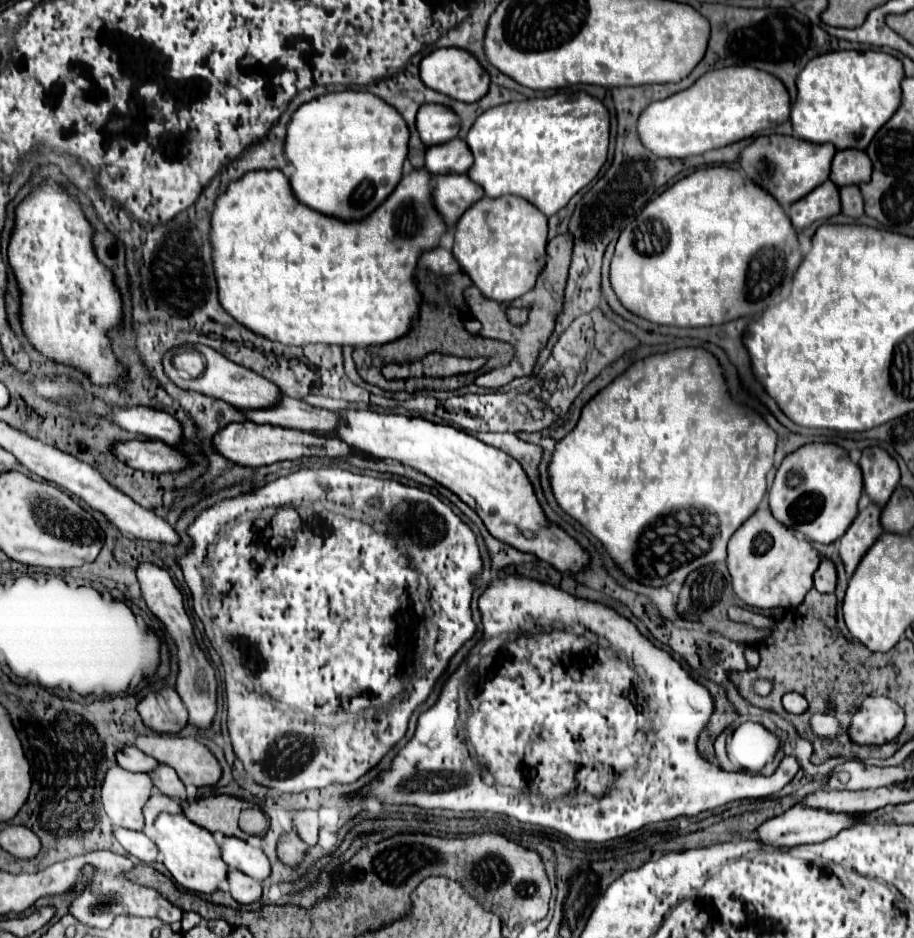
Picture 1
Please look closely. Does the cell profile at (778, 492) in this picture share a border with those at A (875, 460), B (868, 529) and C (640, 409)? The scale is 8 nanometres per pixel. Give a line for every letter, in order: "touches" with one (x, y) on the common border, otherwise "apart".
A: touches (862, 476)
B: touches (849, 526)
C: touches (767, 490)

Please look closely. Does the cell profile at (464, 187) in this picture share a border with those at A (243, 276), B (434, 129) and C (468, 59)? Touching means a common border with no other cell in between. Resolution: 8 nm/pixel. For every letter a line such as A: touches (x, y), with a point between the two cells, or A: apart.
A: touches (435, 206)
B: apart
C: apart

